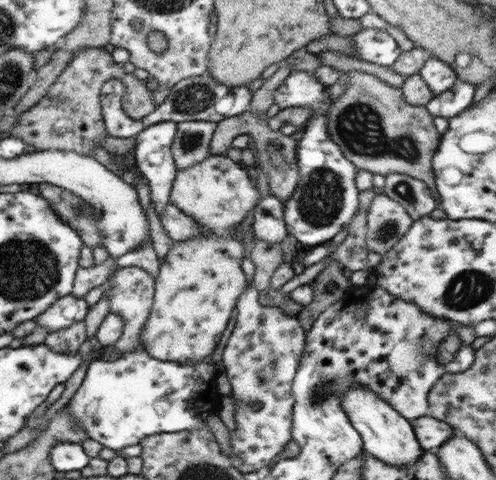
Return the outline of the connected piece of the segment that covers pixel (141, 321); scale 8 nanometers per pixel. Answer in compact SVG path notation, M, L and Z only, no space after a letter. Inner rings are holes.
M129 266L116 269L114 276L110 278L112 288L108 292L110 300L110 314L118 314L124 319L124 330L122 336L113 343L113 348L116 350L118 357L130 353L136 349L142 349L142 329L146 326L146 321L149 320L149 315L152 313L153 298L156 296L155 276L148 271L136 266Z

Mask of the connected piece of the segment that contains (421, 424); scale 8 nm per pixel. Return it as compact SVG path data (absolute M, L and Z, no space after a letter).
M422 416L410 421L420 447L425 450L436 450L454 436L452 425L434 417Z

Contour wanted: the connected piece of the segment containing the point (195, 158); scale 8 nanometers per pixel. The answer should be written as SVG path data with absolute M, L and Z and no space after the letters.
M210 121L178 123L172 141L172 158L178 171L198 165L213 155L210 151L210 140L216 126L217 122Z

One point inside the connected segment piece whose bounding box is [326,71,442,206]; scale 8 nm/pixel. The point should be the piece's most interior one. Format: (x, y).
(375, 128)

